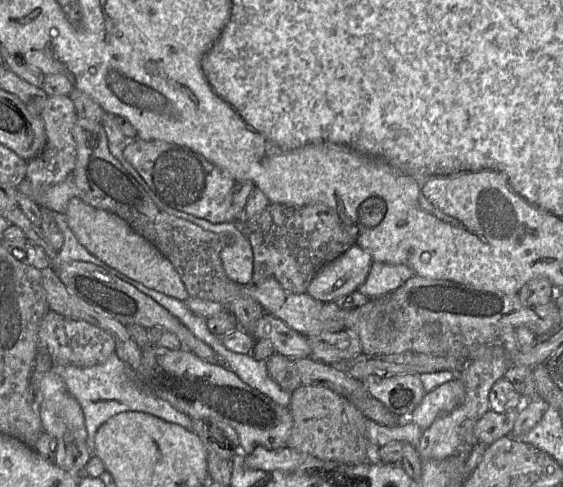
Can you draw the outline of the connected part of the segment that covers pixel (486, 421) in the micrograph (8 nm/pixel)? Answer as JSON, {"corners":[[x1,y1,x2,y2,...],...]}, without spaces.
{"corners":[[493,410,486,412,476,423,474,435,478,444,489,446,503,436,510,435,518,417,518,410,498,413]]}

